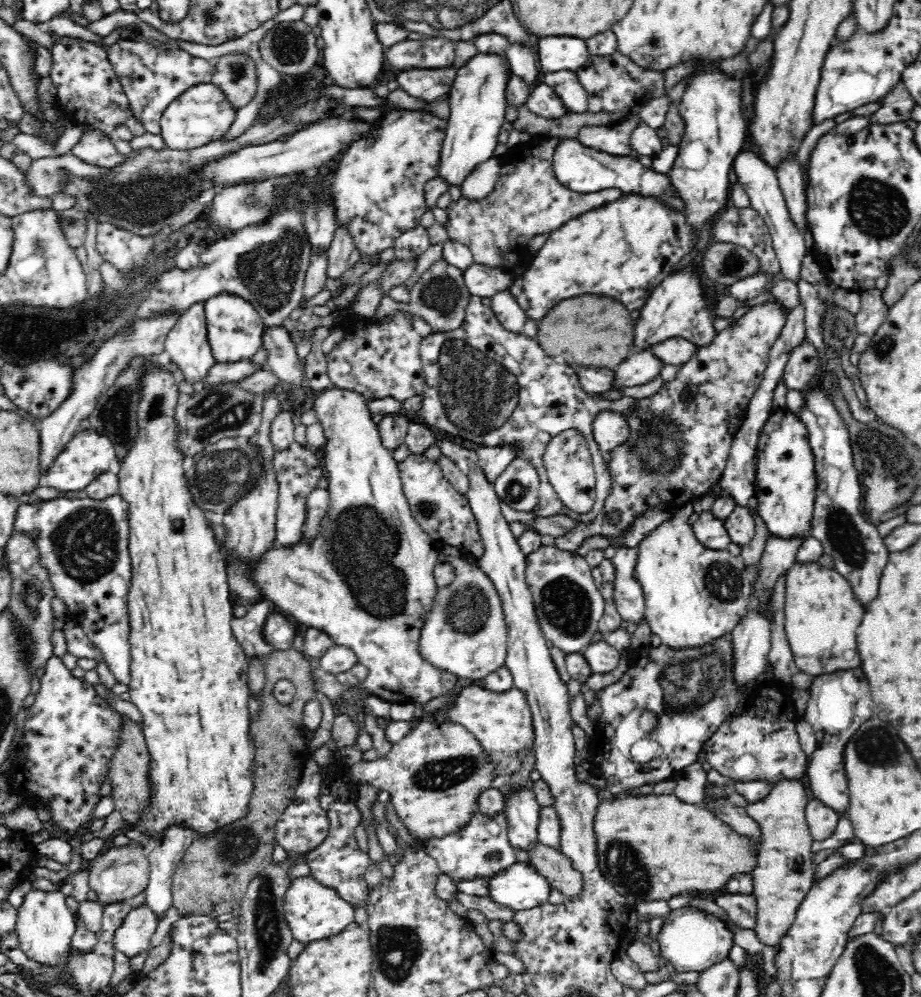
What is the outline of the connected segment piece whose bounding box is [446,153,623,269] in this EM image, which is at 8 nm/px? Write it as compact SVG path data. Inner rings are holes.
M530 153L526 160L520 158L520 162L501 165L500 180L484 202L480 205L470 205L470 202L460 197L446 210L449 215L446 225L448 239L466 246L471 251L476 264L496 269L496 266L502 266L502 254L508 254L506 250L518 250L518 248L528 250L531 241L538 236L550 235L571 219L589 210L600 208L616 200L623 193L620 189L604 189L600 191L600 194L572 194L573 190L556 190L557 178L554 178L554 171L553 164L550 164L548 158L532 156Z

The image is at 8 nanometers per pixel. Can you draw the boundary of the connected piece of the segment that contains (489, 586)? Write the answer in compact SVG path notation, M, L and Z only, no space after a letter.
M439 551L438 560L450 560L454 569L453 579L445 585L435 588L428 610L424 615L424 622L418 631L416 650L418 656L430 667L454 675L458 679L481 681L491 672L502 668L508 656L508 631L503 606L498 591L492 579L484 572L478 564L468 563L462 557L452 557Z

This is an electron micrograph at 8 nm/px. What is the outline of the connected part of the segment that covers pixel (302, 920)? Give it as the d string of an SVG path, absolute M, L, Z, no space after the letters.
M311 874L291 880L285 892L283 915L293 938L307 944L340 932L347 924L354 921L354 909L355 904L344 900L332 885L324 884Z

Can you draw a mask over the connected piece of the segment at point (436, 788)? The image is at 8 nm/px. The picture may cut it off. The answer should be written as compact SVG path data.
M423 717L392 751L376 762L354 764L353 780L390 794L398 822L421 842L442 838L460 830L476 808L476 798L488 788L493 767L485 760L480 743L460 725Z

